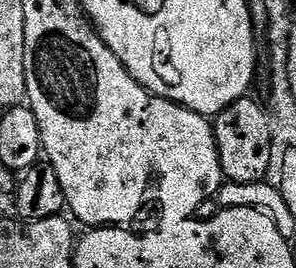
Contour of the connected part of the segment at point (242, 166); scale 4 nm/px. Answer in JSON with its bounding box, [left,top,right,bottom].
[214,97,271,183]

